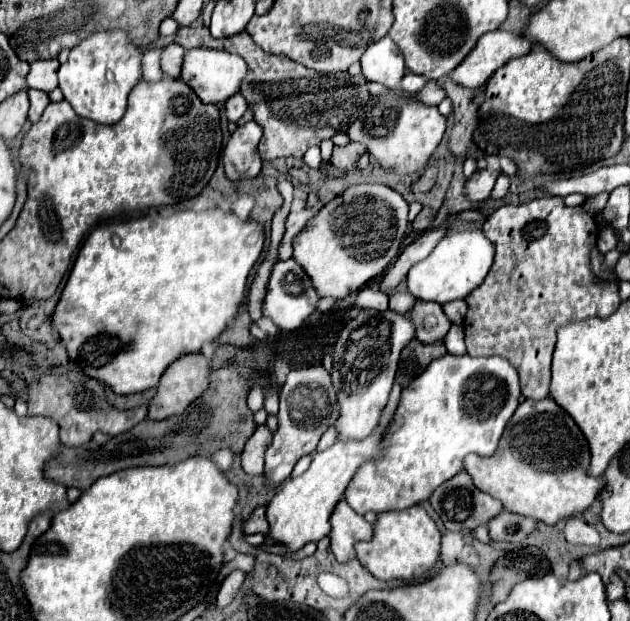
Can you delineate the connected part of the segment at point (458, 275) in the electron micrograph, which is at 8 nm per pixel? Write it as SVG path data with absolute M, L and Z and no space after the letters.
M478 229L454 231L446 235L426 259L418 261L418 265L408 271L408 291L420 301L436 301L440 305L454 299L464 299L482 283L482 279L490 271L492 259L494 245Z

